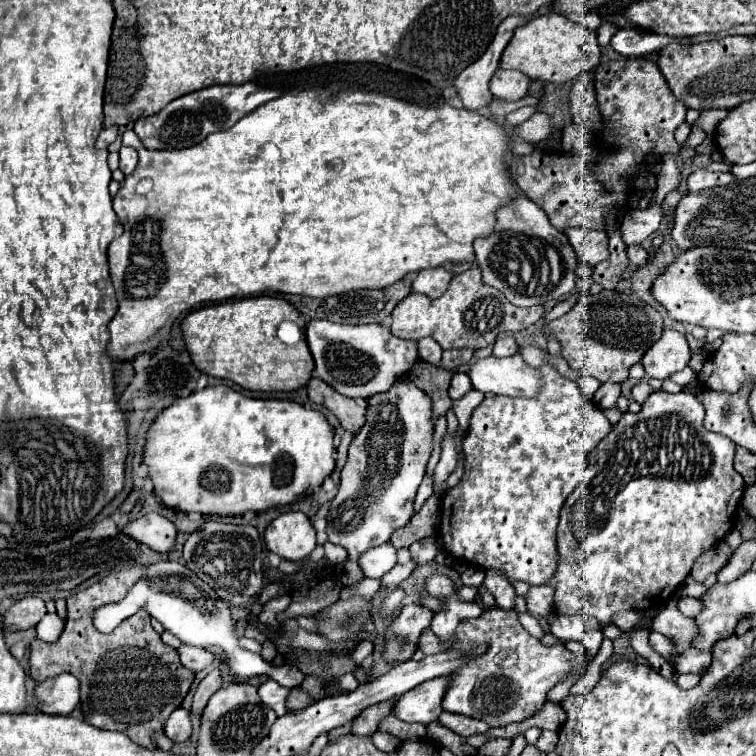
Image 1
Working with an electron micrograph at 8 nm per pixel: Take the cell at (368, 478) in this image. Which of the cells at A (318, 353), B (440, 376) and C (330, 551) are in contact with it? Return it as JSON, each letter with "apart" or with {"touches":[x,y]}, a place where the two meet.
{"A":{"touches":[389,389]},"B":{"touches":[425,394]},"C":{"touches":[343,548]}}

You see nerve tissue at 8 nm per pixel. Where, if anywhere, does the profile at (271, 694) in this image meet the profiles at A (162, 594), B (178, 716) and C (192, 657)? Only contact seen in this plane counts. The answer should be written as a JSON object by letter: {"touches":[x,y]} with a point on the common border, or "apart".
{"A":{"touches":[279,684]},"B":"apart","C":"apart"}

